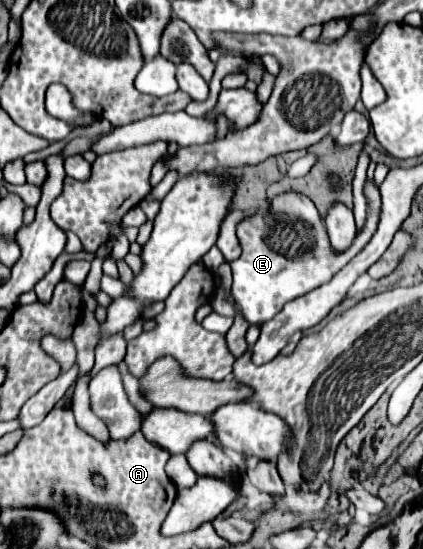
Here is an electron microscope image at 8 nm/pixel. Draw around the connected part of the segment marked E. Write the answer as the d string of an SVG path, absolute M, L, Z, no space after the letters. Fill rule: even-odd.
M374 183L364 185L364 195L368 199L368 207L372 207L372 213L368 213L366 227L362 229L362 233L356 235L354 245L350 245L346 253L334 253L330 249L324 221L314 209L314 203L300 193L292 195L288 201L284 199L286 213L278 213L278 207L282 205L278 205L278 197L276 197L272 201L272 209L266 215L250 217L238 225L238 241L240 241L242 254L232 261L232 275L234 275L232 299L234 299L236 313L242 315L248 321L248 325L260 327L264 321L272 319L278 311L282 311L286 301L292 301L294 297L300 297L306 291L318 287L318 279L322 285L322 277L324 283L330 281L330 277L338 273L338 269L342 269L346 261L350 261L358 251L362 251L362 247L370 241L378 225L378 213L380 213L380 197ZM268 237L274 237L274 243L268 243Z

